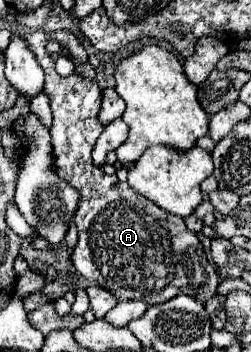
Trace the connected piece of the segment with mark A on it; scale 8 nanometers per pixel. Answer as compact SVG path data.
M68 29L52 33L32 31L24 33L24 39L46 71L46 93L54 115L50 135L56 173L80 193L80 203L74 215L78 227L78 243L72 251L74 269L88 281L114 293L118 301L146 301L148 305L160 305L180 293L202 303L214 299L220 285L218 271L208 263L200 239L186 227L184 219L160 209L154 201L130 189L128 183L120 183L116 175L106 175L92 163L90 151L96 137L103 131L98 120L102 101L100 87L96 81L86 79L76 71L68 77L60 77L54 67L56 61L46 51L48 41L58 41L70 53L68 59L72 63L88 63L88 53L82 41Z

